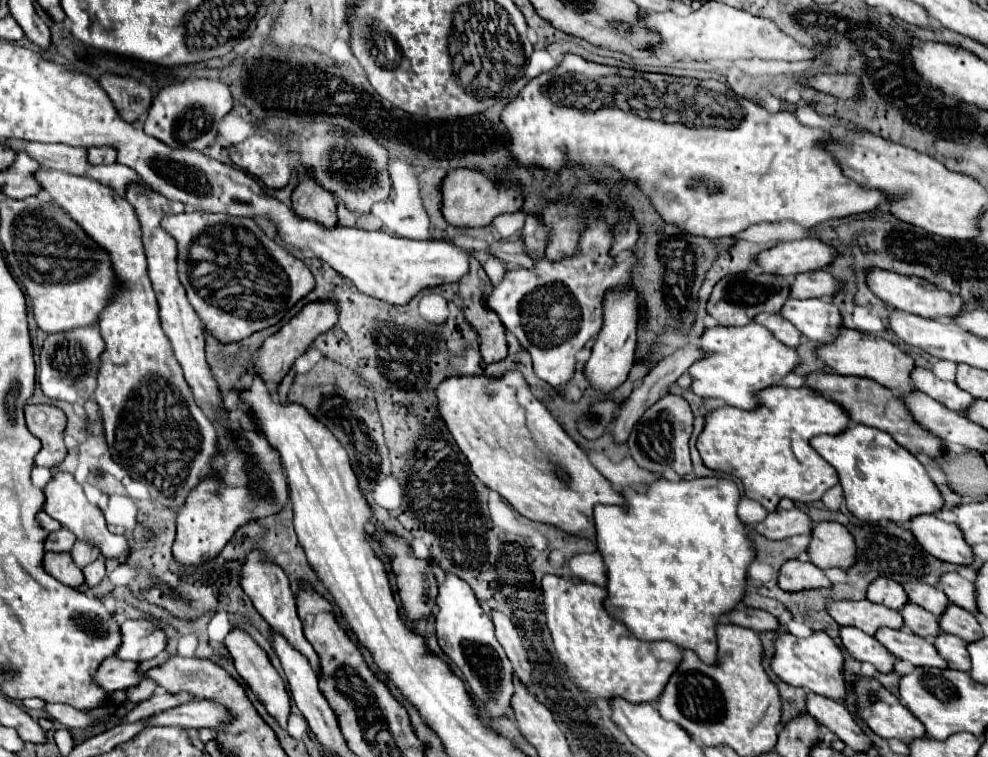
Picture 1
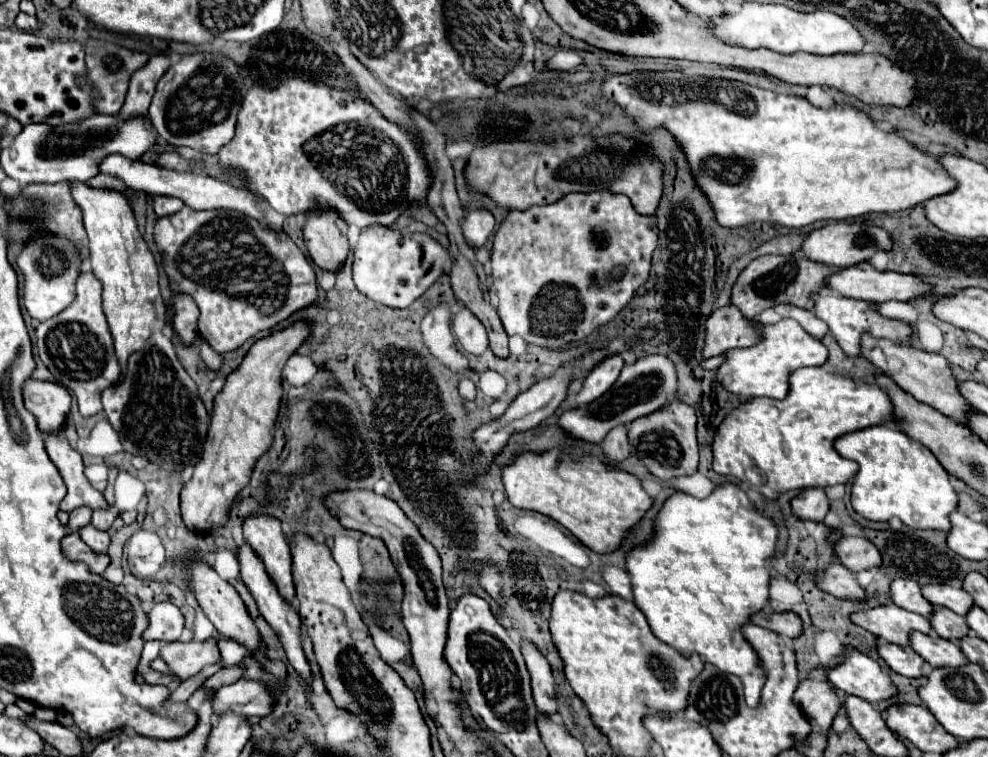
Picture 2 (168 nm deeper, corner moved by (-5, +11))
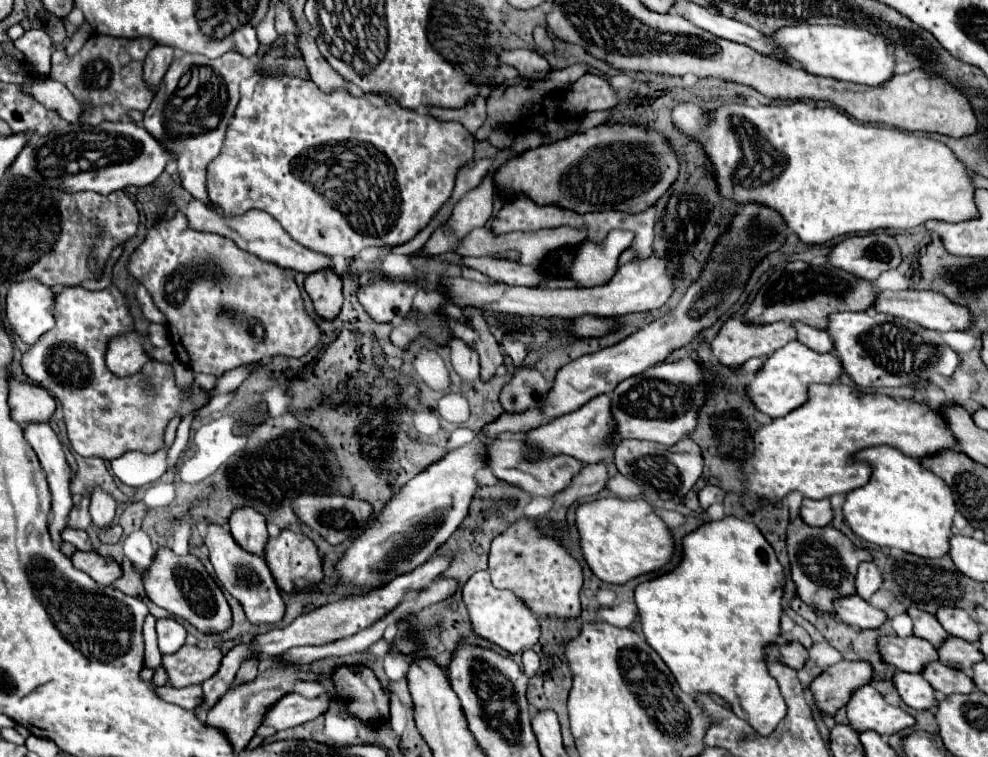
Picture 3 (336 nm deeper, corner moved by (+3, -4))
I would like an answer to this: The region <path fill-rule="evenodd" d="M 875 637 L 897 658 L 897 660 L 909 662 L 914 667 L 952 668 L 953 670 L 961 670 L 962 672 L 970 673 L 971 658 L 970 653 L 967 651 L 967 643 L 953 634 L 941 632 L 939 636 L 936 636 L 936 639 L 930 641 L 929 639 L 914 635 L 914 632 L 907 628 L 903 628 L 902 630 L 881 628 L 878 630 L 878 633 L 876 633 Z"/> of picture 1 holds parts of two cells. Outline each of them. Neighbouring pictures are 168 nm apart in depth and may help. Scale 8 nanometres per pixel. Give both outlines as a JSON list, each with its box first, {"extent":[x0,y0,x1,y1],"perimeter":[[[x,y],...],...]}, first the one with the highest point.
[{"extent":[875,628,949,668],"perimeter":[[[881,628],[875,637],[897,660],[909,662],[914,667],[949,668],[947,660],[938,654],[933,641],[914,635],[910,629]]]},{"extent":[933,632,971,673],"perimeter":[[[941,632],[936,639],[933,639],[938,654],[947,660],[949,668],[970,673],[971,658],[967,651],[967,643],[958,636]]]}]

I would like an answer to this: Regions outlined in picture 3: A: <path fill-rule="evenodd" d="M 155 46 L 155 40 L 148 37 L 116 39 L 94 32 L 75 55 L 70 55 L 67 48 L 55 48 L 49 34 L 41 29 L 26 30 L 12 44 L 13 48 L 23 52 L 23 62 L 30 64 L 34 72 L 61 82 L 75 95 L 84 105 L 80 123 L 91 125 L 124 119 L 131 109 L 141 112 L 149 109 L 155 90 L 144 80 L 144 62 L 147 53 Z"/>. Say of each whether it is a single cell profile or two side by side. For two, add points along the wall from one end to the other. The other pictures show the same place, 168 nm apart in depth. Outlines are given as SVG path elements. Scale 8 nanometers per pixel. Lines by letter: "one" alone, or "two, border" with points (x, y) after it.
A: two, border (55, 48), (51, 52), (51, 67), (48, 76)

